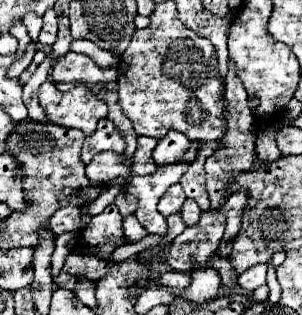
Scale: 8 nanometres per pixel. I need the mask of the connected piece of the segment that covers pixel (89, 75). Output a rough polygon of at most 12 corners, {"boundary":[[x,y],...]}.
{"boundary":[[66,53],[52,67],[54,81],[88,87],[116,81],[90,57]]}

